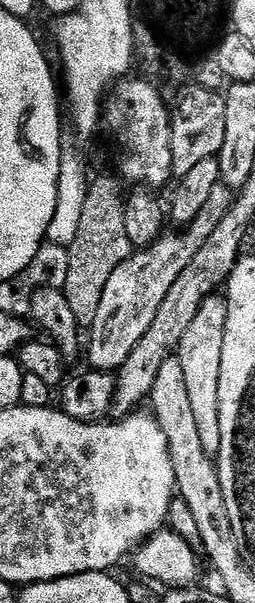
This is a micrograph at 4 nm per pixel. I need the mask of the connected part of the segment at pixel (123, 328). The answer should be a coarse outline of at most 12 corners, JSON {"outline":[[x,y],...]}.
{"outline":[[223,183],[191,223],[107,280],[87,364],[112,373],[230,211]]}

